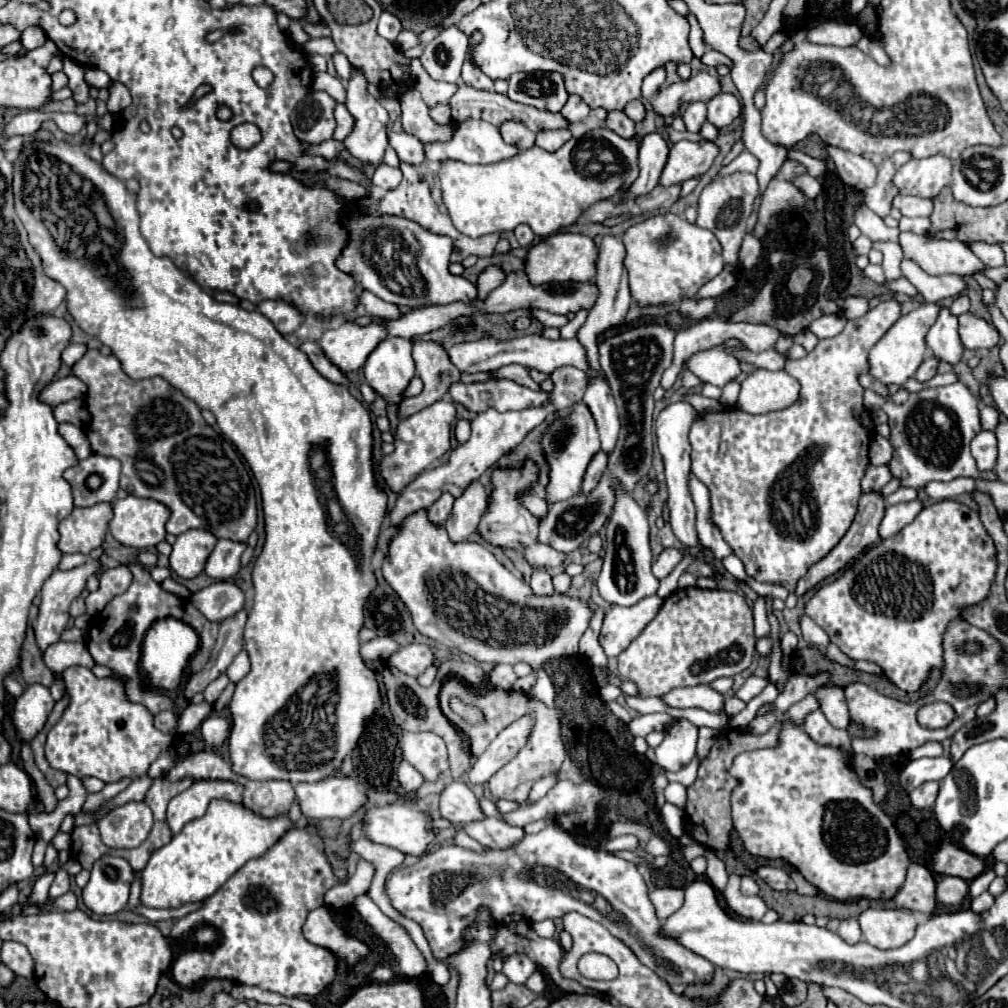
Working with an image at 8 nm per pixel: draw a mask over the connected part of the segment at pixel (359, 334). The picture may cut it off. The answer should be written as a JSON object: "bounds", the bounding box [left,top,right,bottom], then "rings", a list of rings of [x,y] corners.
{"bounds":[319,324,385,374],"rings":[[[341,324],[339,328],[329,328],[319,338],[319,346],[331,364],[343,374],[349,374],[365,364],[365,356],[369,356],[385,336],[385,328],[377,328],[377,324],[365,328],[357,328],[357,324]]]}

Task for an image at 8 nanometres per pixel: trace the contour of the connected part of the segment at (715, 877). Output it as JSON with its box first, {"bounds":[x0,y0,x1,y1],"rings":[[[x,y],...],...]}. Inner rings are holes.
{"bounds":[705,850,727,892],"rings":[[[707,850],[707,854],[705,854],[705,858],[707,858],[707,878],[709,878],[709,882],[713,884],[715,890],[723,892],[725,886],[727,886],[725,864],[723,864],[713,852],[709,852],[709,850]]]}

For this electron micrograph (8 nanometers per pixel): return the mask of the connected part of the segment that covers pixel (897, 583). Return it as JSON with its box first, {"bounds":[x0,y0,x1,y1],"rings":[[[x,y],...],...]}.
{"bounds":[805,500,997,692],"rings":[[[941,500],[923,508],[919,516],[897,536],[881,540],[875,548],[865,552],[833,584],[821,586],[807,602],[805,614],[827,632],[831,642],[839,646],[843,654],[853,660],[875,662],[901,690],[917,692],[927,680],[929,670],[941,668],[943,664],[941,636],[949,620],[961,616],[959,608],[985,600],[995,570],[997,560],[993,540],[985,536],[985,528],[981,528],[977,512],[953,500]]]}

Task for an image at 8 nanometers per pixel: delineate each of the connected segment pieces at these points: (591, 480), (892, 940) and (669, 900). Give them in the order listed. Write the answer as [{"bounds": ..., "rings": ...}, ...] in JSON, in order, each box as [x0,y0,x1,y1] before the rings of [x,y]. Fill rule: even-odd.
[{"bounds":[581,452,607,496],"rings":[[[599,452],[597,456],[593,456],[593,460],[591,460],[591,464],[589,464],[587,472],[585,472],[585,480],[583,480],[583,490],[581,492],[585,496],[589,496],[597,488],[601,476],[605,472],[605,466],[607,466],[607,460],[605,460],[603,452]]]},{"bounds":[859,910,917,950],"rings":[[[865,910],[859,916],[863,940],[879,950],[899,948],[913,938],[917,928],[915,916],[909,910]]]},{"bounds":[651,888,683,920],"rings":[[[655,888],[651,892],[651,902],[659,920],[667,920],[683,904],[683,890],[679,888]]]}]

